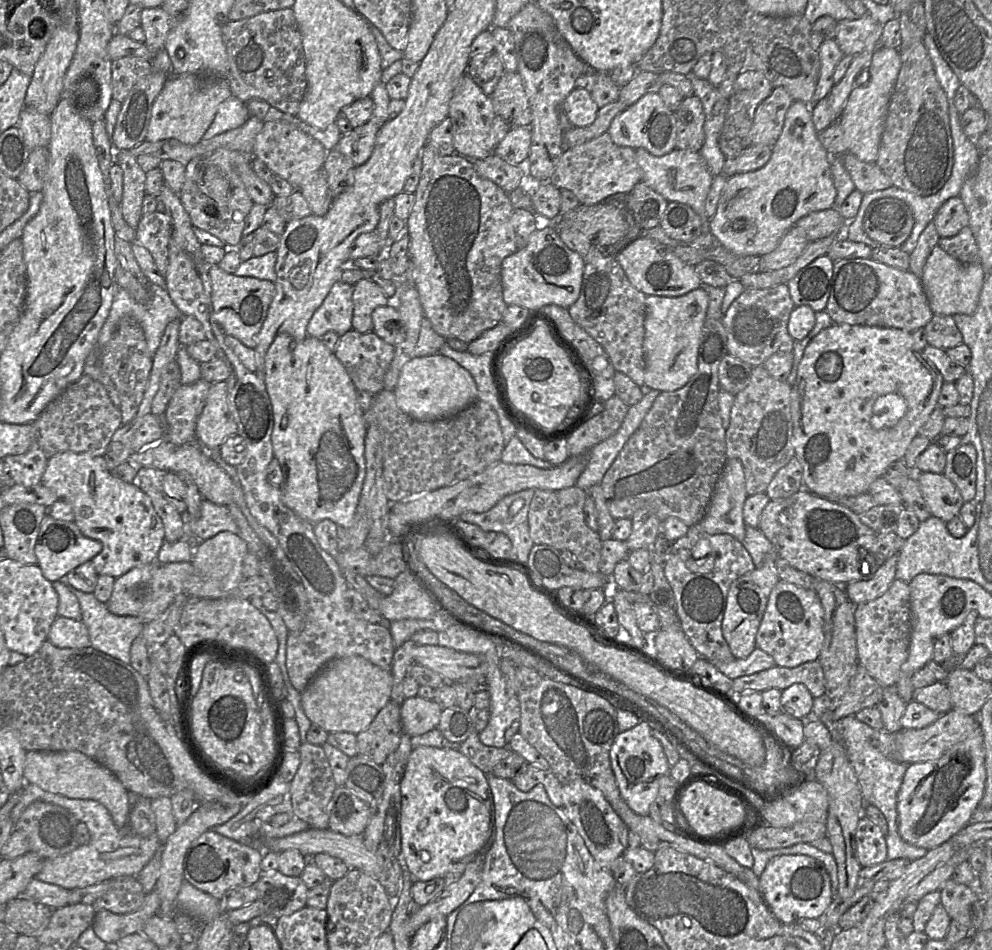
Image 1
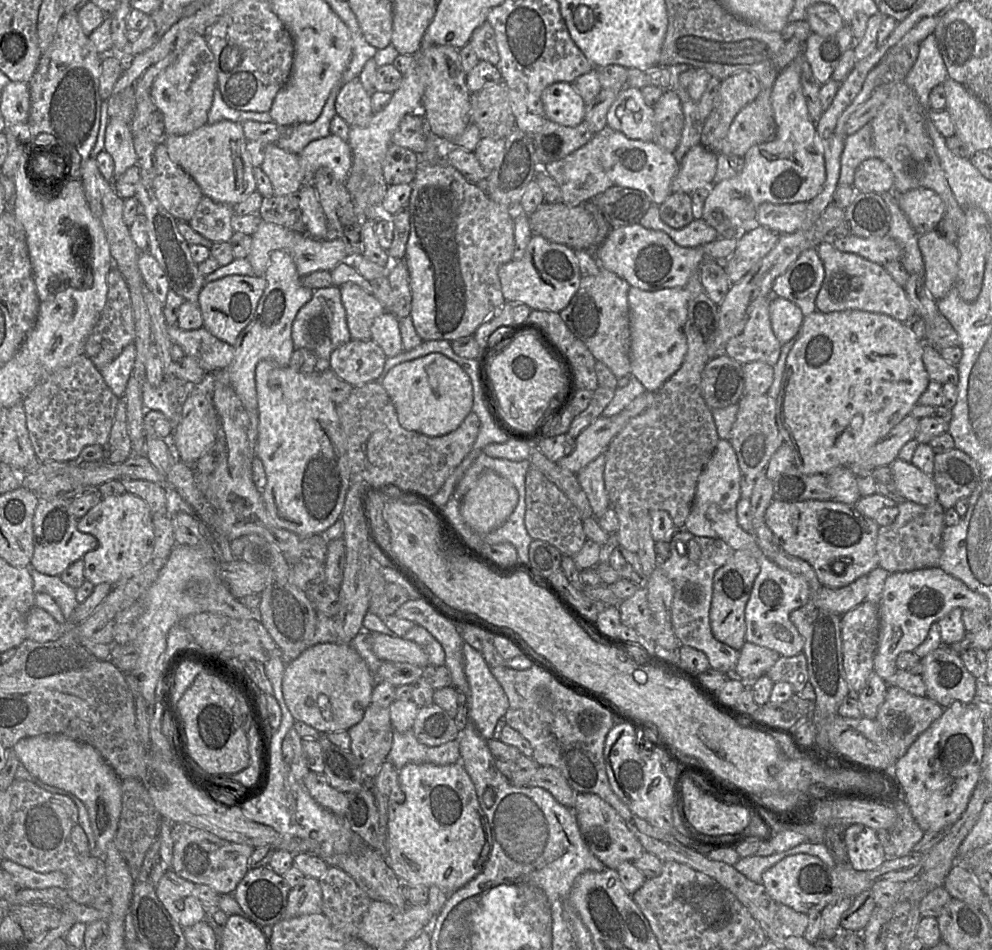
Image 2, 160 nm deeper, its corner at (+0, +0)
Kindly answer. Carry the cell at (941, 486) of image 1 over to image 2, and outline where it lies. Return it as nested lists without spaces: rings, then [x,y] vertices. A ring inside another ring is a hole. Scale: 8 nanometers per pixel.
[[[897,458],[889,466],[894,484],[900,494],[909,501],[928,506],[937,503],[937,489],[933,477]]]

